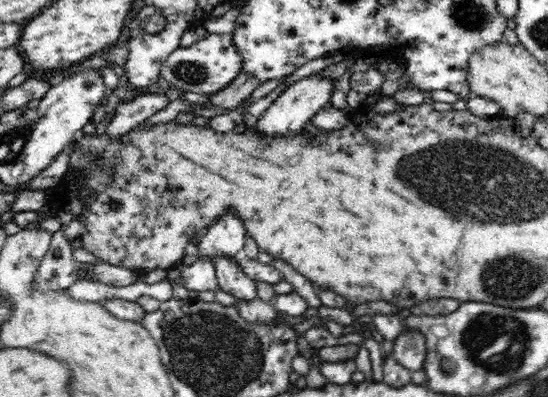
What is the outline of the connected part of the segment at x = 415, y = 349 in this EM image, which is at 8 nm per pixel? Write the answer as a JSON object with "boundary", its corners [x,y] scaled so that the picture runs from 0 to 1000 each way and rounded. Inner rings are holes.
{"boundary":[[[748,836],[734,841],[717,856],[715,899],[734,919],[734,924],[754,937],[770,929],[774,912],[774,849],[766,836]]]}

